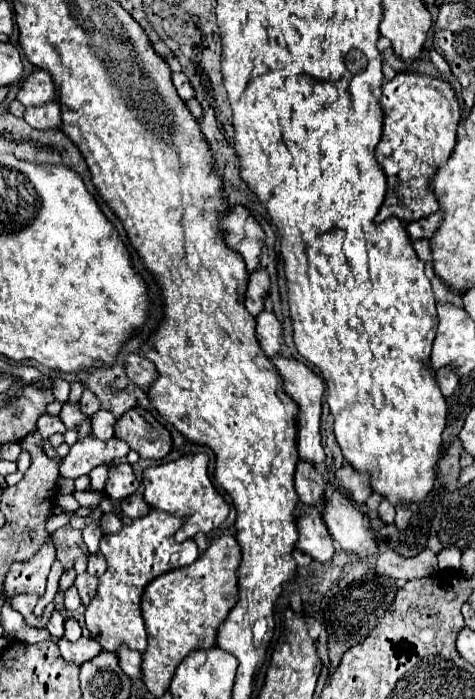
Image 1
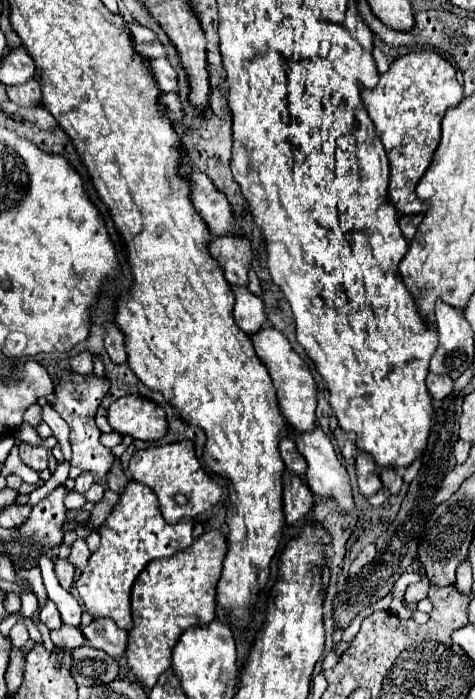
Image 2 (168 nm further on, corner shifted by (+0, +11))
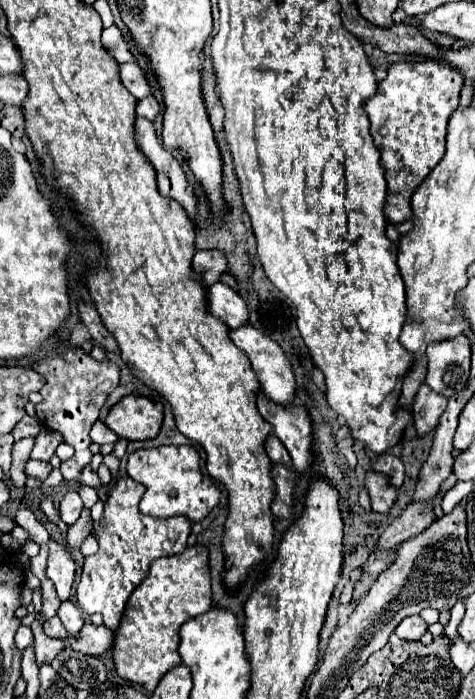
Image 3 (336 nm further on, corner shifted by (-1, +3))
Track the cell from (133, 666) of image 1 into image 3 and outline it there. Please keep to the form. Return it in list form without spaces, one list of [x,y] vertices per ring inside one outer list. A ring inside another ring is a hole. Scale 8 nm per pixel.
[[[84,624],[78,634],[70,634],[68,642],[72,650],[90,654],[90,656],[102,656],[112,648],[112,630],[106,626],[94,626],[94,624]]]

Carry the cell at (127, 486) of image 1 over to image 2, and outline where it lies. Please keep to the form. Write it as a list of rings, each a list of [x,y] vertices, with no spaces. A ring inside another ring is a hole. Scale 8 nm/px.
[[[45,360],[43,364],[47,366],[47,370],[49,370],[51,376],[57,374],[57,378],[59,378],[59,384],[55,384],[57,402],[53,404],[53,408],[63,416],[63,420],[71,428],[71,436],[69,436],[69,442],[71,442],[71,448],[73,448],[71,466],[77,466],[81,470],[93,472],[95,480],[107,480],[107,476],[109,476],[109,472],[111,472],[111,468],[115,464],[115,456],[113,456],[111,448],[105,448],[99,442],[101,432],[95,428],[93,416],[95,416],[95,412],[97,412],[103,396],[109,390],[109,382],[105,378],[97,378],[93,374],[87,374],[87,376],[73,374],[67,368],[61,368],[55,360]]]

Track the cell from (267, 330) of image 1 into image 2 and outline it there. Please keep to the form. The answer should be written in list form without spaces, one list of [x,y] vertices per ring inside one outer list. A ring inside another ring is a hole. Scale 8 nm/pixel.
[[[231,288],[235,292],[235,310],[233,310],[233,316],[235,316],[235,322],[237,326],[247,332],[249,336],[259,332],[267,320],[267,314],[265,314],[265,302],[251,294],[249,290],[243,290],[243,288]]]

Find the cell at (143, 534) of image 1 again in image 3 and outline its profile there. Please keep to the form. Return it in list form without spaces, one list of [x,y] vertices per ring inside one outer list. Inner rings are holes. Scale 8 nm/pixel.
[[[118,476],[108,492],[104,514],[94,524],[94,536],[100,544],[94,556],[84,560],[82,576],[76,586],[76,602],[86,614],[102,614],[104,626],[116,630],[126,606],[128,596],[146,578],[150,562],[162,556],[180,554],[186,548],[190,534],[190,520],[186,516],[154,518],[138,512],[138,502],[144,494],[144,486],[130,476]]]

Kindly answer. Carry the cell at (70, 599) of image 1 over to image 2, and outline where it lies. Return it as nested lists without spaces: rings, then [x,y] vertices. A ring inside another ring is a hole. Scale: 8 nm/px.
[[[55,558],[55,574],[57,574],[59,584],[61,584],[65,590],[69,590],[71,584],[73,584],[73,576],[75,576],[75,568],[73,568],[73,564],[69,564],[67,560],[61,562],[59,558]]]

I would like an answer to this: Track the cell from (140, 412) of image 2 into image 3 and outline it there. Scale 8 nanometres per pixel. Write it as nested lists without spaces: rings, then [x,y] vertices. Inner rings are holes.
[[[128,394],[110,408],[104,424],[126,440],[154,438],[162,426],[162,404],[146,396]]]

